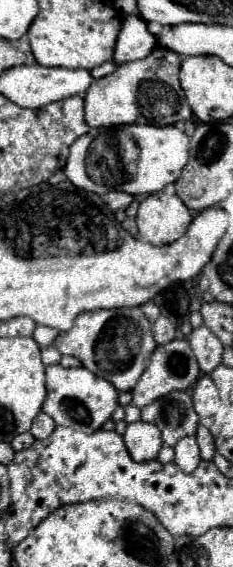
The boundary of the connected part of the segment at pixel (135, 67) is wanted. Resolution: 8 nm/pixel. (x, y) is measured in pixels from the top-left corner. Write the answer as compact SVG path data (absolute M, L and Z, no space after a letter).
M154 47L148 57L140 61L122 63L114 73L96 79L84 91L86 123L90 127L118 125L118 123L152 123L170 125L190 117L190 105L178 83L180 57L174 51Z

